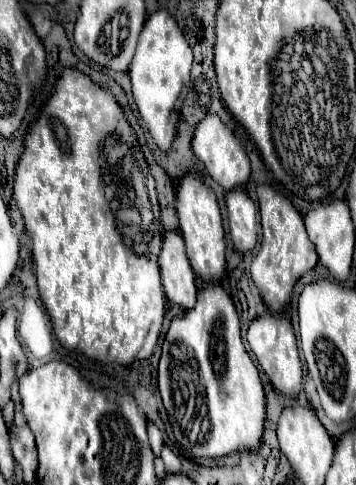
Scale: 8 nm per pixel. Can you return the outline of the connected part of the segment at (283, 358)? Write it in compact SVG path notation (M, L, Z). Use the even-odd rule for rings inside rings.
M265 312L263 316L255 318L247 330L247 344L249 344L249 350L253 352L253 356L257 358L261 370L271 380L273 388L283 396L295 398L301 388L303 370L301 370L297 340L295 340L293 326L291 326L289 318L285 314L273 314L273 312Z

